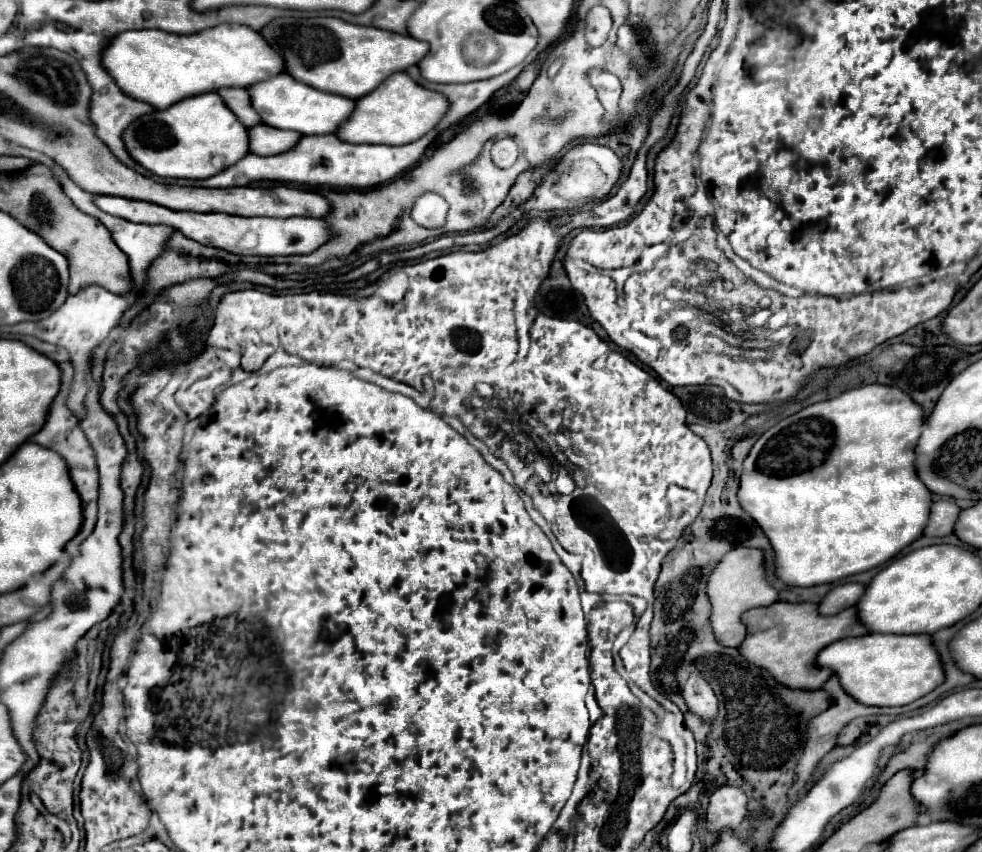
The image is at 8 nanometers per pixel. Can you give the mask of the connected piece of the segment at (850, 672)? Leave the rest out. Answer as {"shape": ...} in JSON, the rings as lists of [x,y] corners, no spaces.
{"shape":[[[866,634],[838,640],[818,654],[818,666],[830,668],[846,694],[866,706],[904,706],[926,696],[944,682],[942,662],[926,634]]]}

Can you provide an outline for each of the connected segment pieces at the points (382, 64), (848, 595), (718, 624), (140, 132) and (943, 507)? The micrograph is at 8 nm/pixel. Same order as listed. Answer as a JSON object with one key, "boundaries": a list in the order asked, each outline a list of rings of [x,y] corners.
{"boundaries":[[[[278,18],[270,20],[260,36],[282,56],[286,72],[316,90],[344,98],[362,98],[390,74],[402,72],[422,60],[428,44],[406,34],[386,32],[374,26],[356,26],[340,18]]],[[[848,582],[848,584],[840,584],[836,588],[832,588],[818,604],[818,612],[822,616],[832,616],[832,614],[838,614],[850,606],[854,606],[860,596],[864,592],[864,586],[862,584],[854,584],[854,582]]],[[[738,546],[718,562],[706,582],[706,596],[710,602],[710,626],[722,646],[736,648],[746,636],[746,626],[740,622],[740,614],[750,608],[770,606],[778,600],[778,592],[764,580],[764,552],[756,548]]],[[[208,92],[206,96],[182,100],[182,104],[174,104],[174,108],[154,110],[136,118],[124,132],[124,144],[132,160],[152,174],[202,180],[222,172],[248,154],[248,130],[242,128],[238,118],[222,104],[218,92]]],[[[940,500],[940,502],[934,502],[932,504],[932,510],[930,510],[930,520],[924,528],[924,536],[948,536],[952,534],[954,530],[954,522],[960,514],[960,508],[954,504],[954,502],[948,502],[948,500]]]]}

